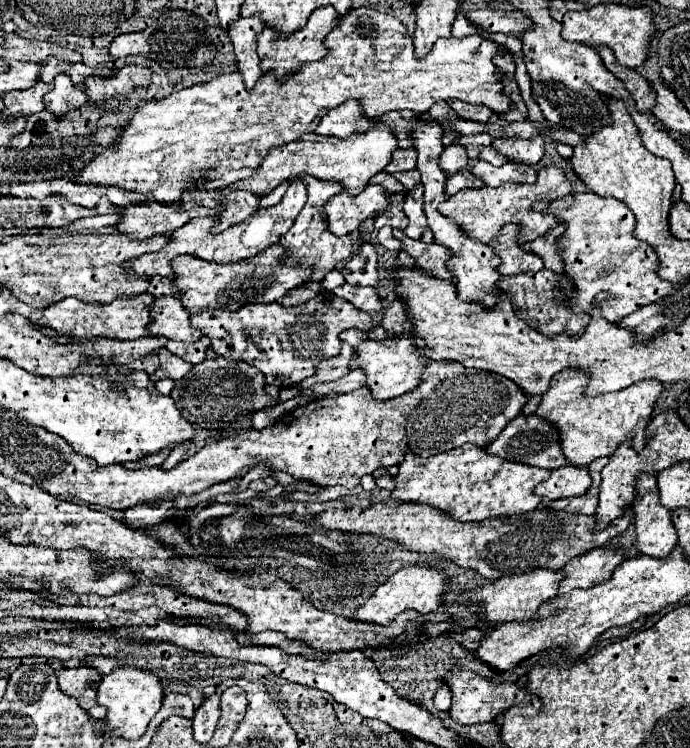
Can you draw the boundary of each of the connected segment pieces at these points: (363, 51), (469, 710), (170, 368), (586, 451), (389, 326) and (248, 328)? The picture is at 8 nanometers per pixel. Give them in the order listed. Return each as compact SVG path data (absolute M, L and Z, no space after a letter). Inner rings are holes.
M356 8L338 24L336 30L326 36L324 42L328 54L320 62L304 64L304 68L288 76L284 82L278 82L270 72L260 76L256 86L248 92L240 80L240 72L232 72L218 76L208 84L196 84L172 92L162 102L146 102L124 128L120 142L110 146L72 178L80 184L110 184L140 194L152 194L160 182L168 180L174 186L184 188L196 184L206 170L224 166L224 176L228 170L230 182L236 182L240 178L252 176L270 148L292 142L296 136L306 132L314 132L320 124L320 118L346 100L358 100L362 104L364 118L376 118L390 110L412 110L422 114L428 112L432 104L450 98L468 104L484 104L494 112L506 112L510 108L510 100L502 94L502 84L496 78L496 66L492 64L492 58L504 46L482 36L466 36L460 40L440 38L428 56L418 60L414 56L412 38L400 20L390 14L372 14L370 8Z
M452 670L444 676L446 686L452 692L452 706L450 706L450 716L458 724L484 724L492 722L496 716L506 712L512 706L520 706L524 716L536 716L538 710L542 708L540 698L530 694L524 688L518 688L518 684L492 684L486 678L476 676L474 672L462 672L462 670Z
M158 348L156 350L158 358L160 358L160 368L164 372L166 378L172 378L172 380L180 380L184 374L188 374L188 370L192 368L192 364L184 362L182 358L176 358L174 354L170 354L166 348Z
M566 368L556 374L550 382L550 388L542 394L542 402L536 410L536 416L552 422L560 432L560 448L564 458L572 466L588 466L592 460L600 456L612 456L616 448L628 442L636 452L646 446L646 426L650 422L650 414L656 398L662 392L662 384L656 380L636 382L624 390L602 394L602 396L584 396L584 386L588 384L588 376L576 368Z
M394 300L382 314L380 326L386 330L388 336L402 336L402 332L412 330L412 322L406 320L404 304L400 300Z
M320 292L316 298L308 300L306 304L300 306L282 306L278 302L272 304L246 304L238 312L228 312L228 310L210 310L192 316L192 326L200 328L204 336L210 338L212 348L218 356L224 356L228 360L244 360L252 364L258 372L264 374L266 384L276 384L278 388L288 388L296 386L308 376L314 376L316 364L322 358L336 356L340 352L340 338L338 334L348 328L372 328L372 318L366 312L356 310L350 302L344 298L338 298L330 292ZM320 334L320 340L314 342L314 336Z

